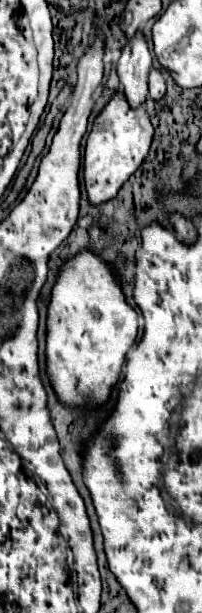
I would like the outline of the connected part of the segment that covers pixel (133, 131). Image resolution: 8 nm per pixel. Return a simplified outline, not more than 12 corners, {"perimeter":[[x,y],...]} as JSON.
{"perimeter":[[115,90],[85,146],[91,204],[117,196],[155,128]]}

